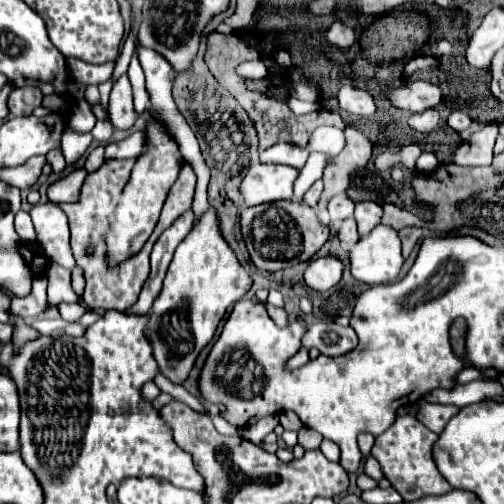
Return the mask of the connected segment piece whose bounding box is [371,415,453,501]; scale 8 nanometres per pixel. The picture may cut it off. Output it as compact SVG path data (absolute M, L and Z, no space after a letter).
M411 415L397 417L385 433L375 437L371 453L381 463L385 477L391 481L391 485L397 489L403 501L417 501L427 495L443 495L453 491L453 487L445 481L445 477L439 473L433 461L433 445L437 439L437 433L429 431L421 421L417 421Z

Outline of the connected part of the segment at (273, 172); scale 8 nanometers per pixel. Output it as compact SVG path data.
M259 163L259 165L249 167L249 171L241 183L241 193L243 193L245 205L291 199L293 183L297 177L299 177L299 169L289 167L289 165Z

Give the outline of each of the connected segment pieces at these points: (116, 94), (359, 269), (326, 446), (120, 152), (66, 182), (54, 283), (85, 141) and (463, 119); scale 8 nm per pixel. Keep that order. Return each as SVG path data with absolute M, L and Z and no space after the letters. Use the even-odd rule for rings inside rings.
M123 75L111 89L109 119L115 131L131 131L139 113L133 109L133 93L127 75Z
M377 225L351 249L351 273L367 285L393 283L403 267L401 239L389 225Z
M323 439L320 445L321 452L325 455L327 459L333 462L338 462L340 457L340 449L337 444L333 443L331 440Z
M136 131L124 140L109 144L105 148L105 159L133 158L141 154L145 145L145 134Z
M79 169L79 171L73 171L71 175L55 181L53 185L49 185L49 189L47 189L49 201L53 201L53 203L75 203L75 201L79 201L83 175L85 175L85 169Z
M49 263L45 275L49 279L49 289L47 289L49 307L59 305L61 301L78 302L78 295L75 295L73 287L71 287L71 271L69 269L65 269L65 267L57 265L57 263Z
M65 129L63 133L63 141L61 141L61 151L63 151L63 157L67 161L67 165L75 165L77 159L89 149L93 137L87 133L87 135L77 135L77 133L71 133L69 129Z
M454 110L449 115L447 123L449 123L449 127L451 127L453 131L465 131L465 129L471 125L471 119L469 119L469 115L467 115L465 111Z

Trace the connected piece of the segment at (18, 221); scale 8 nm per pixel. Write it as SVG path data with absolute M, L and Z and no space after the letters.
M25 211L17 213L17 217L15 217L15 229L17 229L17 233L19 233L19 237L21 237L23 243L35 243L37 241L31 217Z

